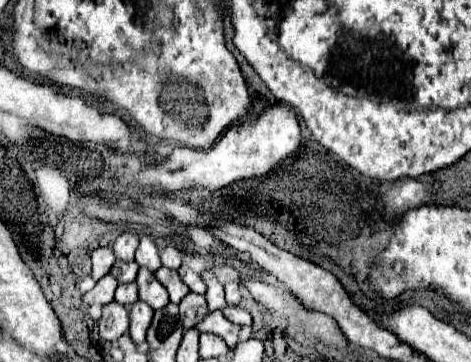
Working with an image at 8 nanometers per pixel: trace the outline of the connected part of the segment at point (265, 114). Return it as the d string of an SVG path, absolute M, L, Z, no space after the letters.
M268 105L254 121L244 121L232 125L218 141L206 149L190 149L176 147L164 161L158 165L150 165L140 171L138 185L140 187L164 187L168 191L176 189L220 189L232 185L234 181L248 177L264 177L274 167L284 163L292 153L296 153L302 145L302 131L296 113L284 105Z

